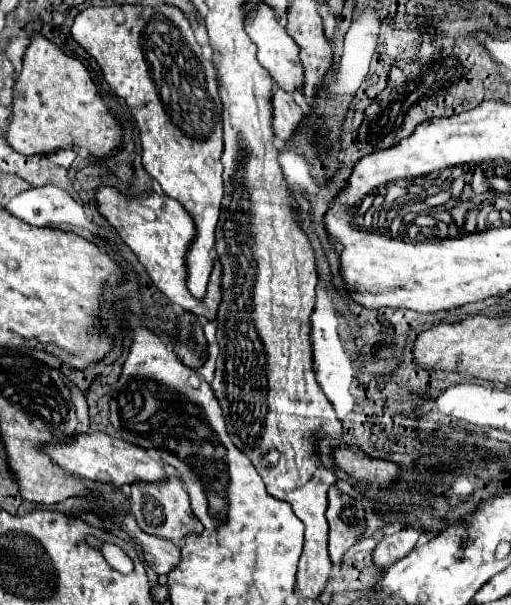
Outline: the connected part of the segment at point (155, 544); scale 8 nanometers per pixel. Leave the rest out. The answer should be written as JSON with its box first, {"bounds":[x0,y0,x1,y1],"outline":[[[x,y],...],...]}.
{"bounds":[120,513,180,575],"outline":[[[132,513],[124,515],[120,521],[122,529],[142,547],[146,563],[160,575],[168,575],[174,567],[180,565],[180,547],[166,541],[166,539],[156,539],[146,535],[134,521]]]}

